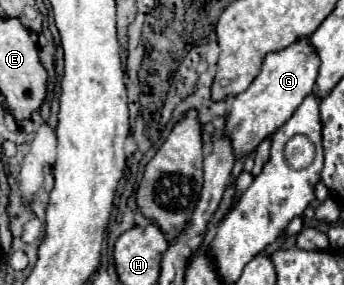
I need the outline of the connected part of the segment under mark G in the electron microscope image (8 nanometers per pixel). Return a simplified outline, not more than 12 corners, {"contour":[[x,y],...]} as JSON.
{"contour":[[308,38],[264,58],[222,136],[236,158],[270,138],[314,92]]}

